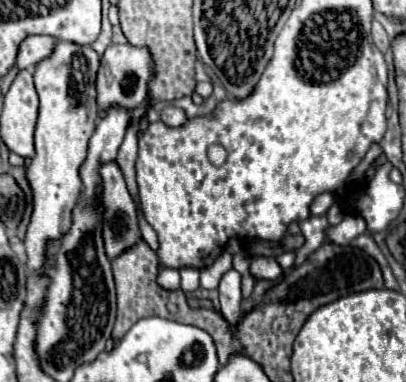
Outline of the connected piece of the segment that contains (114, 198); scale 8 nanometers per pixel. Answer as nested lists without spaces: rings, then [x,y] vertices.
[[[105,162],[99,168],[99,176],[103,182],[103,190],[101,190],[101,236],[103,236],[103,244],[105,244],[105,254],[109,256],[109,260],[115,260],[117,256],[121,256],[121,252],[125,252],[125,248],[133,248],[133,244],[137,244],[137,240],[141,240],[141,230],[139,230],[139,204],[135,202],[135,198],[131,196],[125,176],[119,168],[119,164],[113,162]]]

